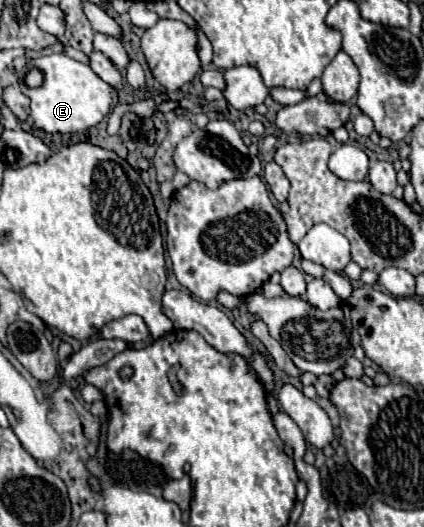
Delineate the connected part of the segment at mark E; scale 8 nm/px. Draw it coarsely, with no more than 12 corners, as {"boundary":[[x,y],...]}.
{"boundary":[[67,54],[39,56],[21,92],[49,134],[97,126],[111,86]]}

